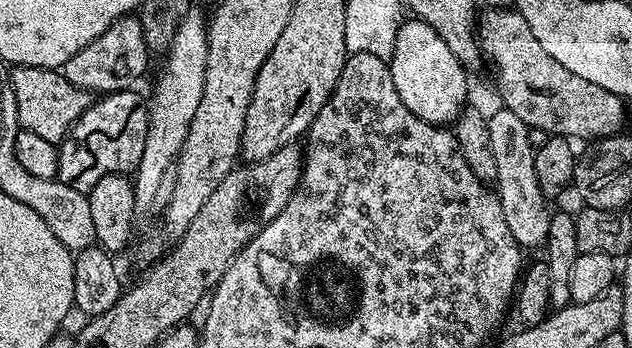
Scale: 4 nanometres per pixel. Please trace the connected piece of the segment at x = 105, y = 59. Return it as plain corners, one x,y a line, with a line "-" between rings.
126,16
115,20
103,36
91,40
87,48
75,52
71,60
67,60
63,67
63,73
67,81
75,84
75,88
96,92
104,96
115,90
124,90
134,85
136,78
141,78
145,74
145,69
149,66
151,52
143,40
143,28
140,17

